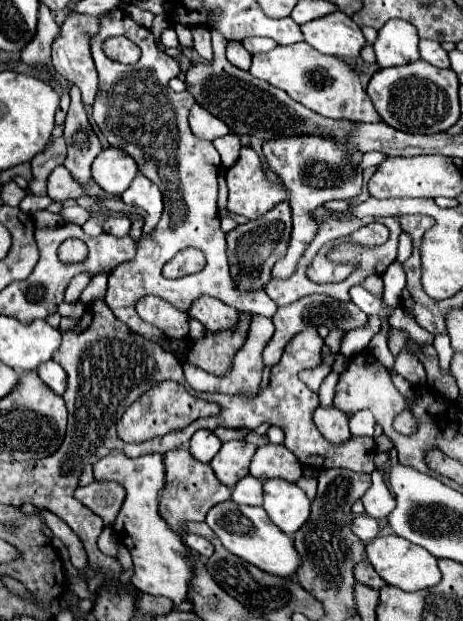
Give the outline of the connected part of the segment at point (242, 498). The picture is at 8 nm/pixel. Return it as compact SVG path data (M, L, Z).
M246 475L236 483L232 491L232 501L238 505L262 505L262 481Z

